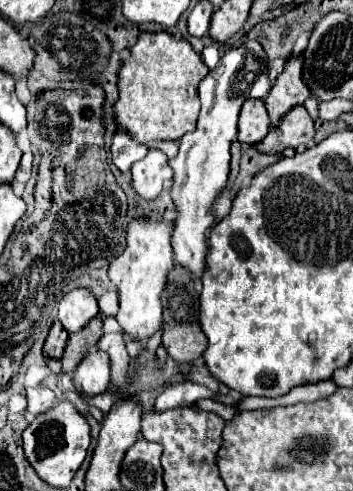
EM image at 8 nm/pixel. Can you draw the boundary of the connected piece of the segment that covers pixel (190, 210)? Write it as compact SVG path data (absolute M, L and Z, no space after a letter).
M248 40L246 44L238 48L230 48L218 62L214 70L208 72L208 76L200 82L198 86L198 96L202 102L198 126L192 134L182 136L180 140L180 150L178 156L170 160L170 166L174 170L174 186L172 186L172 198L176 204L176 230L172 236L172 248L174 248L174 260L180 264L184 270L190 272L192 278L202 278L206 272L206 254L208 254L208 244L206 244L206 232L214 224L214 218L208 214L216 194L224 190L228 172L230 172L230 142L236 138L236 124L238 124L238 112L240 106L244 104L246 98L264 98L270 92L270 80L268 80L268 56L264 48L256 40Z

